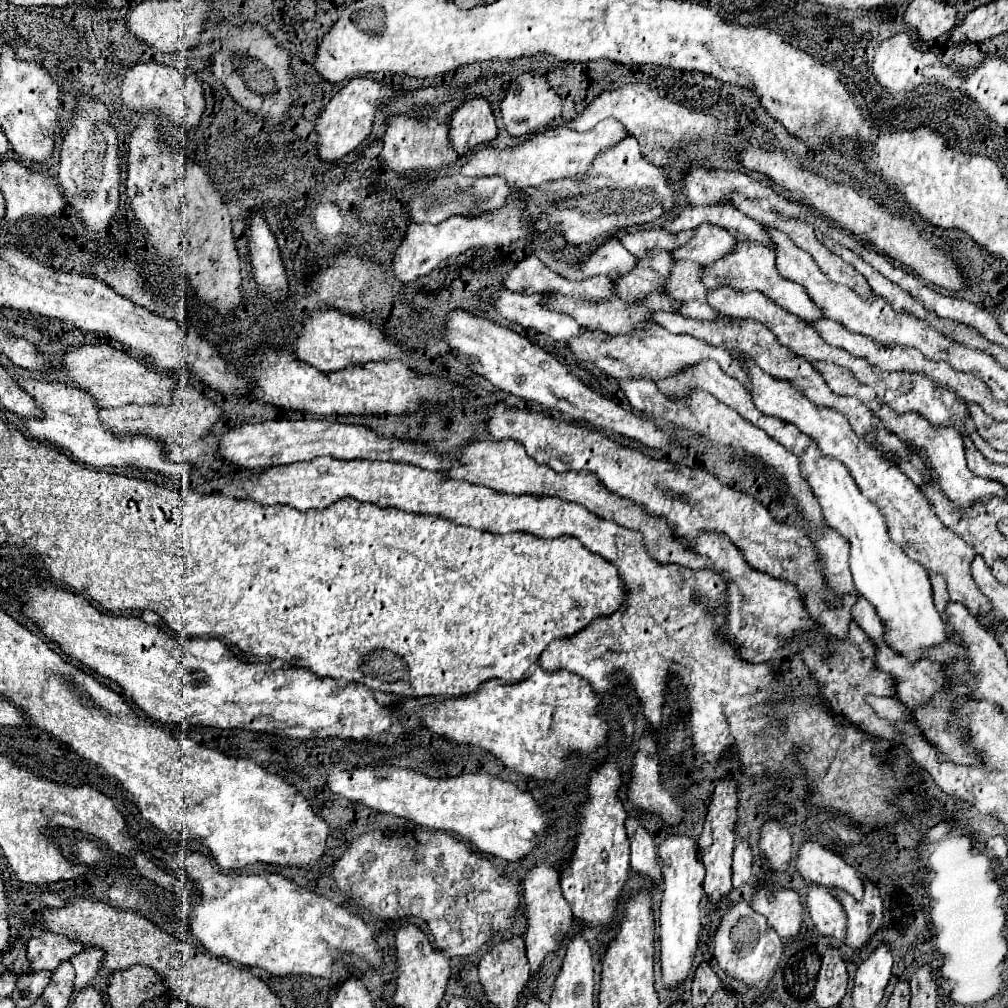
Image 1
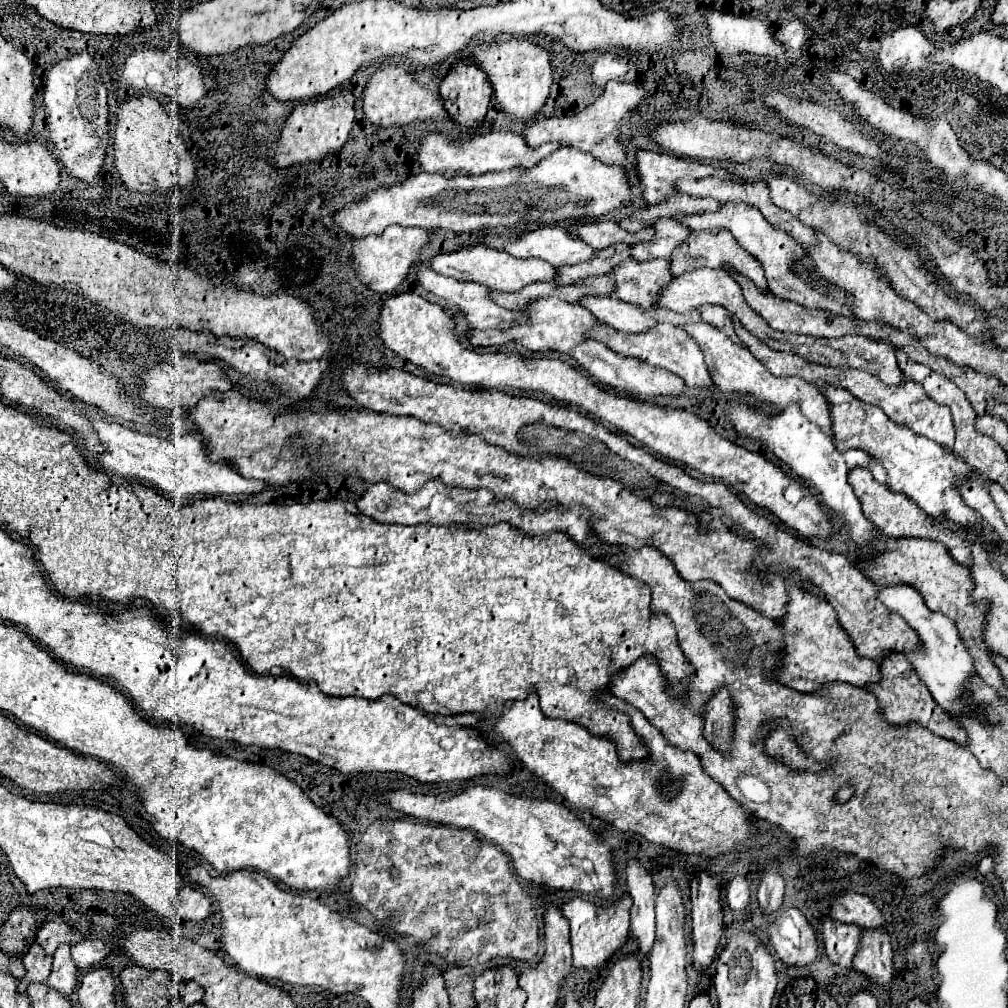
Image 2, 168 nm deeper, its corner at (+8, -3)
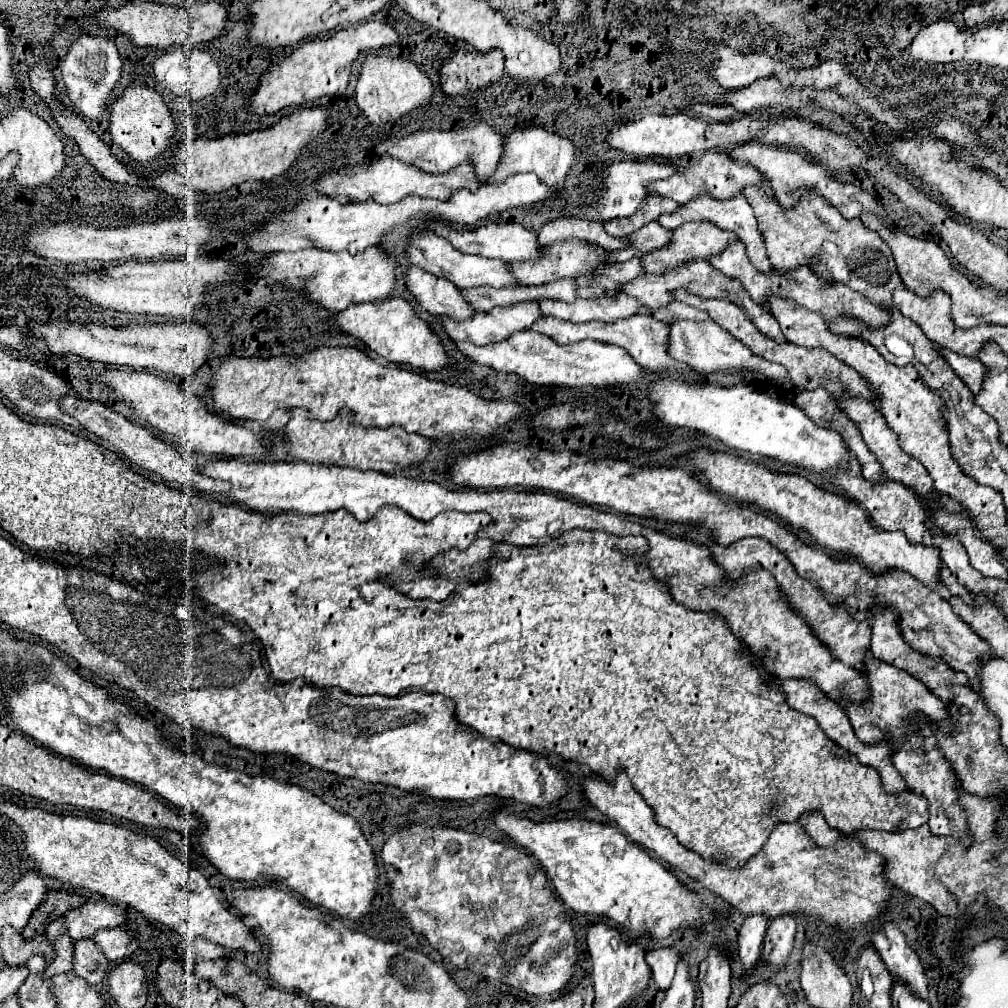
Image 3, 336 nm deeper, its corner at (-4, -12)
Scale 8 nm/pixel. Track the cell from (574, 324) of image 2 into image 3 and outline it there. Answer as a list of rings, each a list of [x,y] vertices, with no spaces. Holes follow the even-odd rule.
[[[526,301],[510,307],[496,307],[490,313],[476,313],[466,321],[442,317],[442,323],[454,341],[470,341],[484,347],[508,339],[508,335],[516,331],[530,331],[540,317],[540,305],[536,301]]]

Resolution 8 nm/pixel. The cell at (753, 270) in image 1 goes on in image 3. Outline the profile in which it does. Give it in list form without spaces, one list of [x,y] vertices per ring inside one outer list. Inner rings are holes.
[[[706,221],[686,223],[674,231],[668,247],[642,257],[644,269],[646,273],[662,275],[664,271],[692,259],[712,259],[728,247],[728,241],[736,239],[738,237],[732,235],[732,231],[720,231],[716,225]]]

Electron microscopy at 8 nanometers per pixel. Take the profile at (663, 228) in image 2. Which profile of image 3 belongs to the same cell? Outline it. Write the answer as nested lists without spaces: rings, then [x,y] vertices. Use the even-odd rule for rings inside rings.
[[[652,221],[630,237],[630,247],[638,247],[642,253],[652,253],[652,251],[666,247],[670,243],[670,239],[672,239],[672,231],[660,227],[660,223]]]

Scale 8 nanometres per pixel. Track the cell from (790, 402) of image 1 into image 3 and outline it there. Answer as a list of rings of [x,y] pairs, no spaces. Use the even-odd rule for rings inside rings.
[[[676,321],[670,327],[670,355],[688,363],[702,377],[712,373],[728,373],[732,369],[748,369],[754,375],[760,375],[764,381],[778,385],[788,383],[788,369],[784,369],[780,363],[770,363],[752,355],[748,347],[744,347],[738,339],[732,339],[732,335],[728,335],[728,331],[724,331],[724,327],[720,327],[716,321]]]

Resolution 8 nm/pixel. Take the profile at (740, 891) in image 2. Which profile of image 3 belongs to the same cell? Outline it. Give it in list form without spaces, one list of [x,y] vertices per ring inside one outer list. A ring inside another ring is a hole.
[[[752,915],[752,917],[746,917],[744,925],[740,927],[738,955],[744,969],[752,969],[758,963],[766,925],[768,925],[768,919],[764,919],[764,915]]]

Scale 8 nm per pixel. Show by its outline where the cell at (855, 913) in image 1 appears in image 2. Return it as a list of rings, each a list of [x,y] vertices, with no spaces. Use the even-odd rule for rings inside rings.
[[[880,930],[862,932],[862,944],[854,960],[854,970],[862,972],[868,980],[888,992],[894,980],[890,936],[880,934]]]

